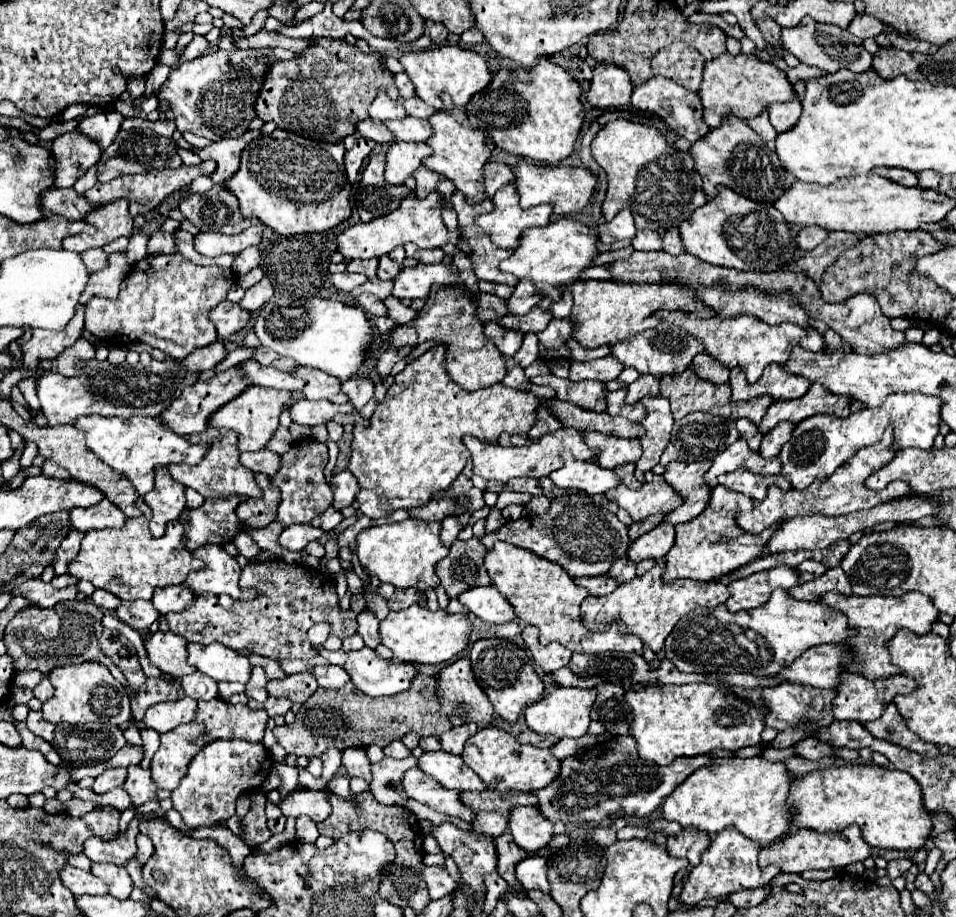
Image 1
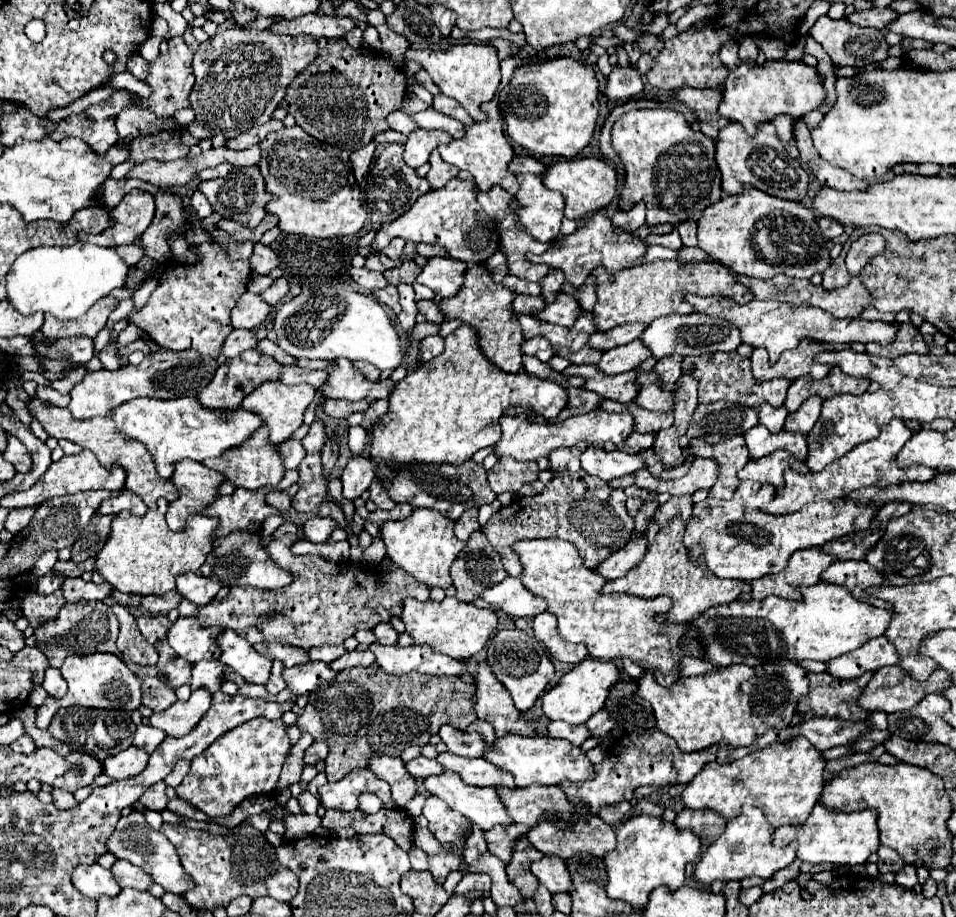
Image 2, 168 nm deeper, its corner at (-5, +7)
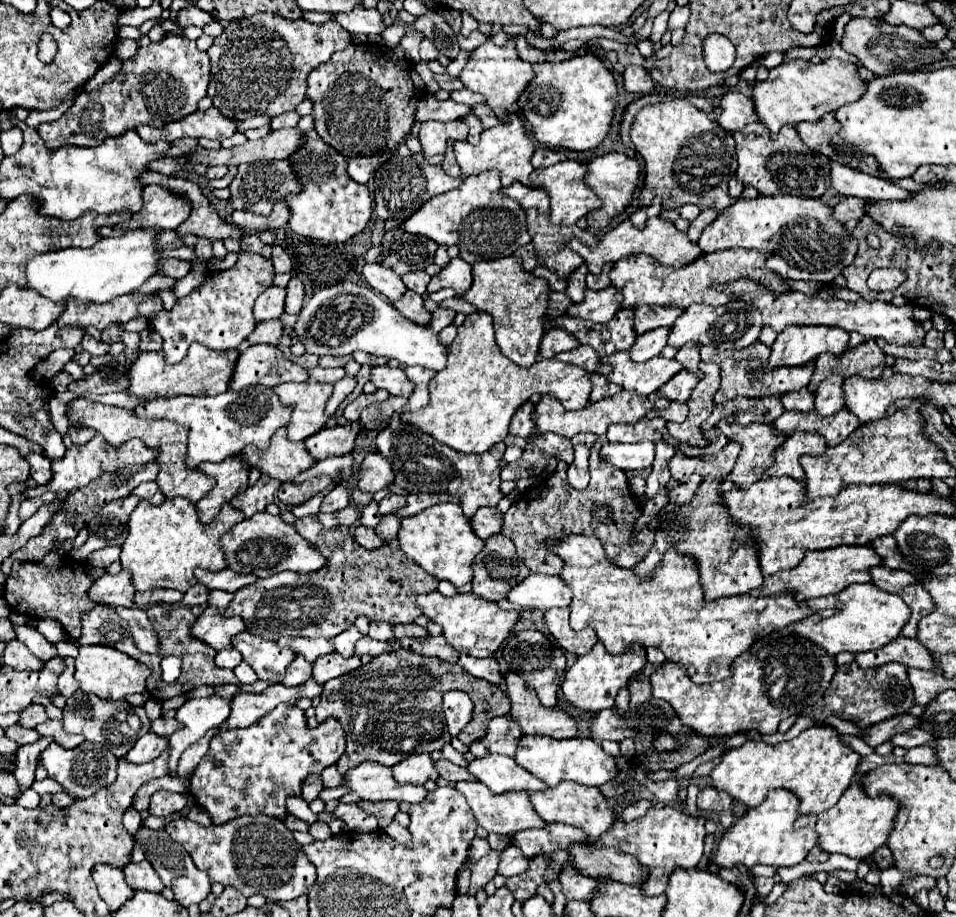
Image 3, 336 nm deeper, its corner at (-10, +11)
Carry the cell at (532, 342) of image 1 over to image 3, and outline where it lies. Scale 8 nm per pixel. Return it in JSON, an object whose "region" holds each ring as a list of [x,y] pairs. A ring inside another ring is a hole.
{"region":[[[554,328],[544,334],[544,340],[540,344],[540,358],[554,358],[556,354],[572,350],[576,346],[580,346],[580,342],[576,342],[576,338],[572,338],[572,334],[568,334],[566,330]]]}

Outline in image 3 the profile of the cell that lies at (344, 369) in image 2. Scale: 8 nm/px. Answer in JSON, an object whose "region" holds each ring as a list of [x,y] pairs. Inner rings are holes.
{"region":[[[376,366],[372,368],[372,380],[376,388],[386,388],[394,396],[408,398],[414,390],[414,384],[406,378],[402,368],[390,368],[390,366]]]}

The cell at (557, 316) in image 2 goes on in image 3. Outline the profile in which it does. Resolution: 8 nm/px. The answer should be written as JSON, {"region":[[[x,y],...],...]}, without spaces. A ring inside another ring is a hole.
{"region":[[[608,286],[604,290],[586,290],[582,304],[572,304],[568,314],[586,322],[608,322],[620,310],[620,290]]]}

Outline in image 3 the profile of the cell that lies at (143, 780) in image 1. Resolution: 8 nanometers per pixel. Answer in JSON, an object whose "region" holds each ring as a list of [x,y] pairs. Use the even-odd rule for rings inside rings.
{"region":[[[158,790],[152,798],[150,798],[150,806],[148,812],[154,816],[168,816],[174,812],[180,812],[188,806],[188,798],[184,794],[174,794],[174,792],[164,792]]]}

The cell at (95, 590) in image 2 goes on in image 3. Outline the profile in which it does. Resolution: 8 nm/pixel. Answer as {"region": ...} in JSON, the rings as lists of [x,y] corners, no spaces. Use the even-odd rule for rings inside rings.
{"region":[[[128,570],[100,576],[90,590],[92,600],[100,604],[124,606],[124,608],[134,606],[134,594],[136,594],[136,588],[132,586],[132,574],[128,574]]]}

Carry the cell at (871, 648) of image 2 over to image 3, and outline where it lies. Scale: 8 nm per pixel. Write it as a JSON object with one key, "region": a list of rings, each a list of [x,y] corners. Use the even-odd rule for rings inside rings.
{"region":[[[904,636],[892,640],[888,646],[880,648],[876,652],[872,650],[872,652],[856,654],[856,664],[860,668],[882,666],[888,662],[898,662],[908,668],[922,668],[922,670],[936,668],[936,662],[932,662],[932,654],[928,654],[928,650],[918,640],[904,638]]]}

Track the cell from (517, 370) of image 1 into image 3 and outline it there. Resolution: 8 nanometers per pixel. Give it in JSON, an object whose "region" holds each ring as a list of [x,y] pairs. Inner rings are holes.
{"region":[[[578,346],[578,348],[570,350],[570,352],[558,354],[556,358],[562,360],[562,362],[570,362],[570,364],[576,364],[576,366],[584,366],[584,368],[588,368],[590,372],[596,372],[596,370],[602,366],[600,356],[598,356],[596,352],[592,352],[590,346]]]}

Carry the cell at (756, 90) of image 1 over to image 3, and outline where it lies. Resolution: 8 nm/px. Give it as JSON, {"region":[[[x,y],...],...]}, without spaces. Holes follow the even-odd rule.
{"region":[[[838,58],[810,64],[804,60],[792,60],[770,70],[768,80],[754,82],[754,104],[760,122],[770,128],[770,138],[776,140],[782,126],[796,126],[800,122],[820,122],[826,112],[836,112],[848,102],[856,102],[864,96],[866,82],[858,74],[858,66],[840,62]]]}

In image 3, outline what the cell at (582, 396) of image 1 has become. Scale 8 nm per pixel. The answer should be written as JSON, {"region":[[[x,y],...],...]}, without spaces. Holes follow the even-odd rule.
{"region":[[[628,352],[612,354],[608,358],[602,358],[602,362],[614,366],[614,372],[608,376],[610,382],[620,384],[626,390],[634,390],[638,394],[656,392],[662,384],[666,384],[674,374],[684,368],[680,362],[662,356],[656,356],[644,364],[630,362]]]}

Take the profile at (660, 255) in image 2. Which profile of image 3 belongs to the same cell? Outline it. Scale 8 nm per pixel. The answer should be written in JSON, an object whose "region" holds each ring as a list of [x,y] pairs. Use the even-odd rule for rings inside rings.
{"region":[[[780,194],[758,196],[756,200],[740,198],[702,232],[698,246],[704,252],[730,248],[760,250],[768,254],[768,268],[776,270],[782,278],[830,284],[856,258],[858,242],[850,236],[846,226],[832,218],[832,208],[822,200]]]}

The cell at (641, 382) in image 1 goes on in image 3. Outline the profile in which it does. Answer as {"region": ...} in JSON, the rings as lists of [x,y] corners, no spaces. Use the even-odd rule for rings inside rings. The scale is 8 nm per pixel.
{"region":[[[696,342],[684,344],[684,346],[678,350],[676,360],[678,360],[686,370],[690,370],[690,372],[696,374],[699,379],[702,379],[703,374],[698,367],[700,364],[700,348],[698,348],[698,346],[700,346],[700,344],[696,344]]]}

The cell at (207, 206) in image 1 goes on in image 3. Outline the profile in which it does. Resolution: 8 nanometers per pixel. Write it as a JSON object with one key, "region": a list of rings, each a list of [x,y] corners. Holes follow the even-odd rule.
{"region":[[[288,160],[256,162],[256,164],[242,164],[238,168],[238,174],[230,184],[230,192],[232,192],[232,204],[236,210],[252,210],[256,214],[268,216],[272,206],[278,200],[282,200],[286,194],[300,192],[300,182]]]}

